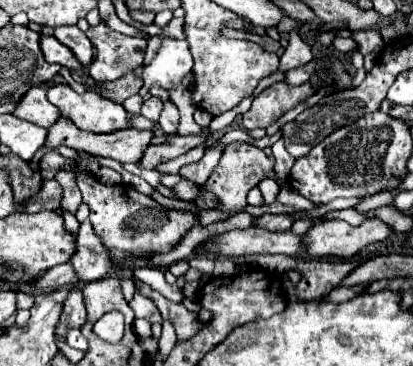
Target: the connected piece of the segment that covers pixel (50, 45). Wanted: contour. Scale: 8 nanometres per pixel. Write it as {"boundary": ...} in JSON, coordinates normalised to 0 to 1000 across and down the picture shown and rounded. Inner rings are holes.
{"boundary":[[[99,98],[94,131],[99,131],[109,164],[123,169],[123,175],[143,175],[143,180],[157,180],[157,186],[167,186],[167,191],[191,191],[191,186],[201,186],[201,180],[186,169],[186,158],[172,148],[172,137],[167,137],[162,126],[143,120],[138,104],[128,104],[128,98]]]}

